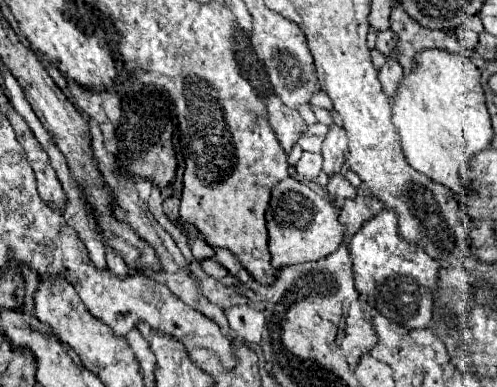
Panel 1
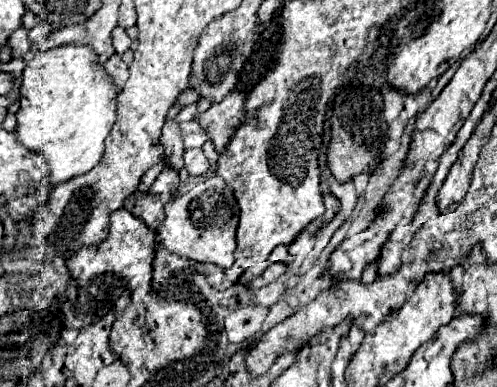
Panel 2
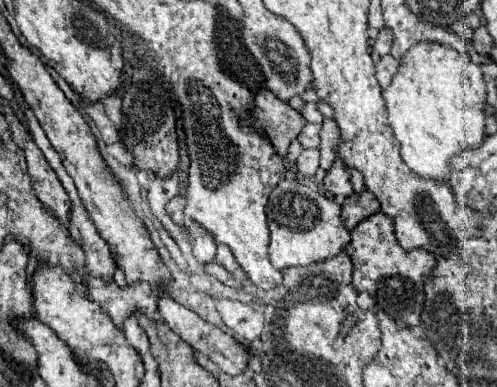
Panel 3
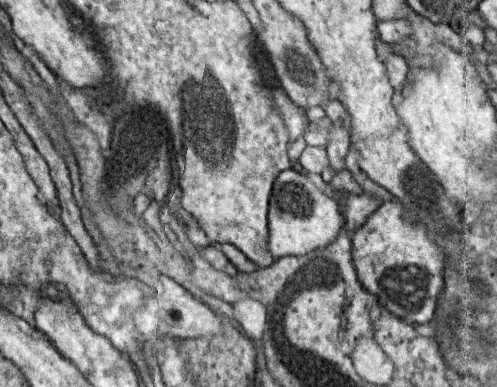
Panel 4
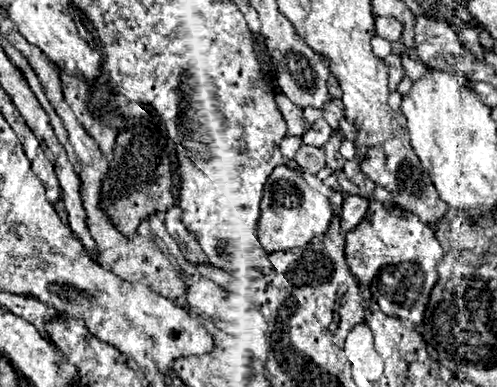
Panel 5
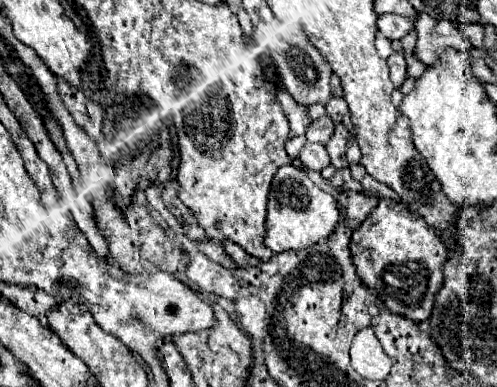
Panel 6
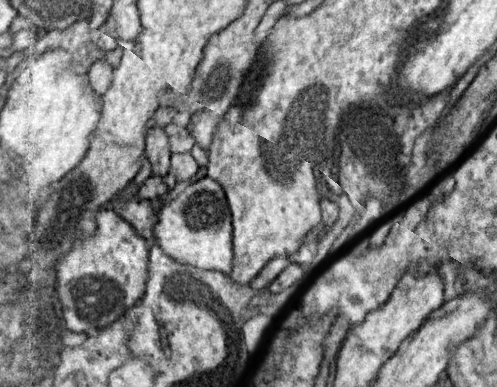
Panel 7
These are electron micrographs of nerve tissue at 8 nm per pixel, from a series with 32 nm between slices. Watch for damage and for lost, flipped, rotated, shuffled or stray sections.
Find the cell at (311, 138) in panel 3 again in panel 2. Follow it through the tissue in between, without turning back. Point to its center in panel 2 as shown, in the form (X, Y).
(193, 136)

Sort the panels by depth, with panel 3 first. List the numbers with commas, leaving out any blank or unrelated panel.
3, 2, 1, 7, 4, 6, 5

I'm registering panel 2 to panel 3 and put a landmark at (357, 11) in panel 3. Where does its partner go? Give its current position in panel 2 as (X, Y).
(147, 9)

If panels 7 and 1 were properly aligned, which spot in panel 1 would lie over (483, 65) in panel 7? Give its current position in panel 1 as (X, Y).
(31, 51)

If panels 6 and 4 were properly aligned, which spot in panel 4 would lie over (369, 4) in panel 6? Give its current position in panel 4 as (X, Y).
(370, 8)

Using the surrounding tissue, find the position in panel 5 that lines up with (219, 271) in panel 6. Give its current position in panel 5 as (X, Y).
(224, 297)

